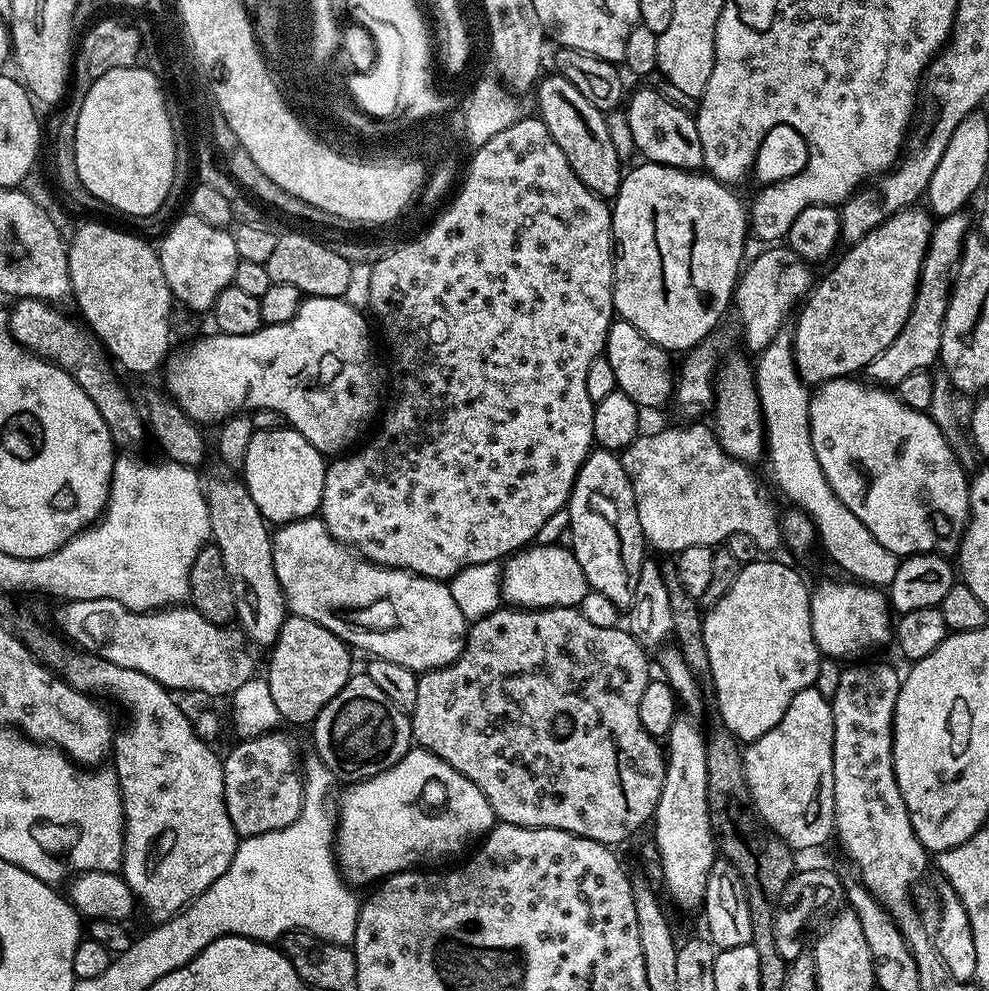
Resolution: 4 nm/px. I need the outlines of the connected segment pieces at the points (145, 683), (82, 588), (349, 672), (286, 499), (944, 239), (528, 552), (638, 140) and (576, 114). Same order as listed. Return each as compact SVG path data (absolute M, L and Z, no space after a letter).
M32 620L21 622L18 635L36 658L71 688L100 698L109 696L128 711L128 729L120 737L117 735L113 739L110 753L124 807L122 875L136 895L142 912L152 919L150 921L156 924L166 923L226 873L237 848L238 837L224 801L224 766L221 757L216 757L217 749L202 742L202 738L194 734L189 713L184 713L176 705L176 700L172 697L175 695L154 678L142 674L142 670L126 670L122 666L114 666L114 662L106 662L106 658L93 656L91 652L67 643L64 645Z
M120 459L113 463L108 504L102 519L70 538L54 554L34 558L36 568L40 568L41 593L46 594L50 588L64 588L64 592L108 592L108 598L135 612L180 606L188 600L190 566L198 558L198 550L212 539L210 510L200 472L169 459L163 463Z
M289 615L276 641L270 645L266 679L271 697L277 706L281 721L292 724L311 725L318 718L322 706L346 686L354 674L349 645L326 626L310 618Z
M261 428L253 431L250 446L246 446L242 479L264 519L279 526L319 513L325 467L325 453L310 446L295 428Z
M967 211L955 212L949 216L941 216L933 223L932 237L924 255L924 265L918 278L914 306L910 310L910 318L906 318L906 326L898 330L898 338L886 346L886 350L866 369L866 376L873 385L895 386L902 378L915 372L931 369L940 359L942 346L942 322L946 318L946 308L952 297L952 278L956 274L956 265L964 249L964 239L969 236Z
M539 542L515 553L503 565L500 590L503 599L517 608L575 608L590 591L586 574L582 574L571 548Z
M638 89L632 96L632 105L626 108L626 115L632 126L632 148L640 151L647 163L685 170L704 168L702 138L698 135L695 115L689 109L676 107L663 91Z
M559 74L551 75L545 75L534 88L536 104L540 107L538 119L544 123L546 130L550 130L550 138L554 138L554 142L558 142L558 150L562 150L562 154L566 154L566 162L570 162L574 174L578 174L582 186L589 188L596 196L615 198L622 179L622 167L620 168L622 153L614 150L614 142L610 142L608 116L596 108L594 102L586 102L585 96L571 82L566 82L566 78L562 78Z

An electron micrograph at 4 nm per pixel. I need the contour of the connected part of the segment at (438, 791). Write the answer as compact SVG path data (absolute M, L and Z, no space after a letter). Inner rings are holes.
M419 746L409 748L401 760L377 776L349 783L345 788L348 789L340 796L340 808L338 804L334 851L341 876L352 886L371 885L385 876L393 876L395 872L407 872L427 865L424 864L427 860L440 860L459 848L471 849L497 823L490 802L486 802L486 794L482 794L470 778L458 774L454 766Z

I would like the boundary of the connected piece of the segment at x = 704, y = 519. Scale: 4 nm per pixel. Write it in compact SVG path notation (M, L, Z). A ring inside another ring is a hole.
M688 422L685 428L664 428L661 432L652 432L637 436L635 442L630 447L624 449L622 459L624 461L624 469L632 483L634 490L634 498L638 506L638 522L642 522L642 534L645 541L649 545L652 544L660 552L672 552L678 554L682 550L686 550L690 546L720 546L730 538L730 534L750 534L750 538L754 538L754 542L758 542L761 553L772 554L776 547L781 547L782 537L780 534L781 517L776 516L776 508L770 501L764 497L764 492L760 489L760 484L756 481L756 476L751 472L749 465L743 460L735 460L730 454L726 454L726 450L722 450L722 446L716 440L716 433L711 427L708 428L704 422Z

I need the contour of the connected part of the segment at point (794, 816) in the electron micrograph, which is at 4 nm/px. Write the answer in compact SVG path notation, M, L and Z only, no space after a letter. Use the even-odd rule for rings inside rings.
M813 686L794 694L786 714L762 738L751 741L743 749L744 777L748 783L751 803L756 804L760 816L769 824L775 835L779 836L789 848L820 848L834 836L834 714L829 697L818 694Z

